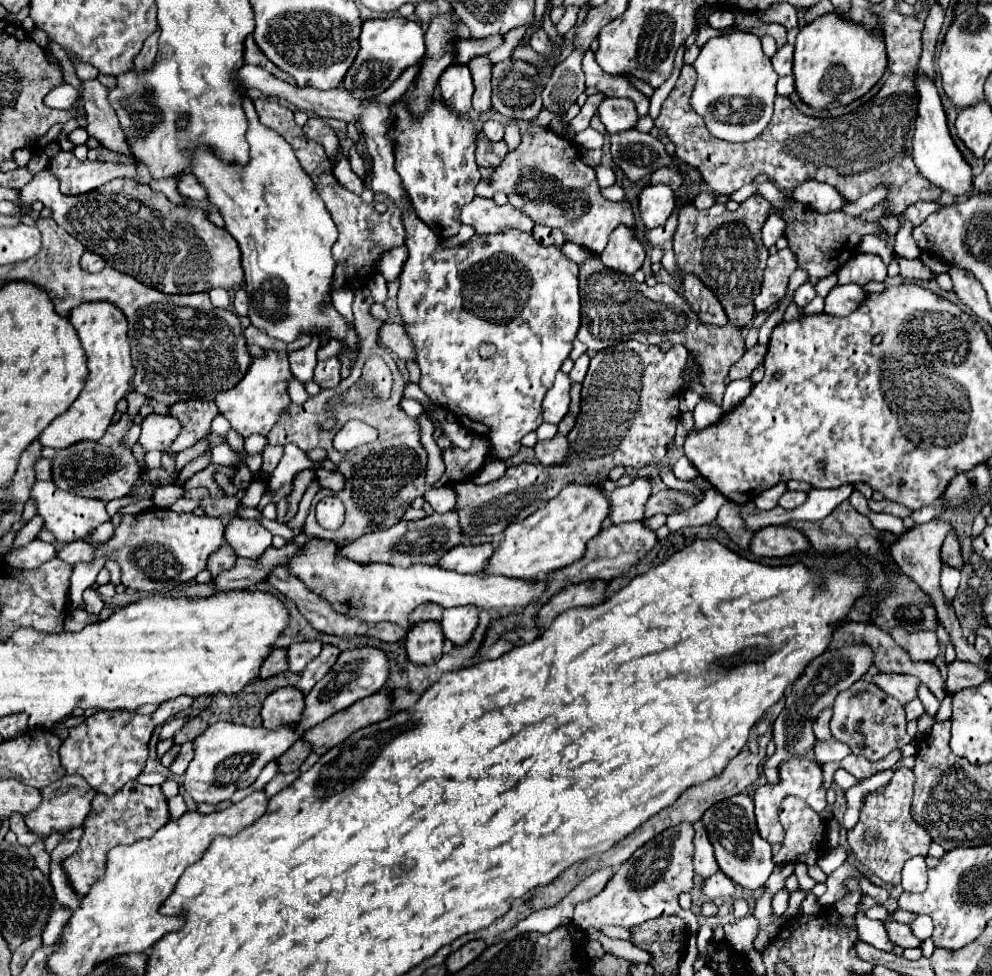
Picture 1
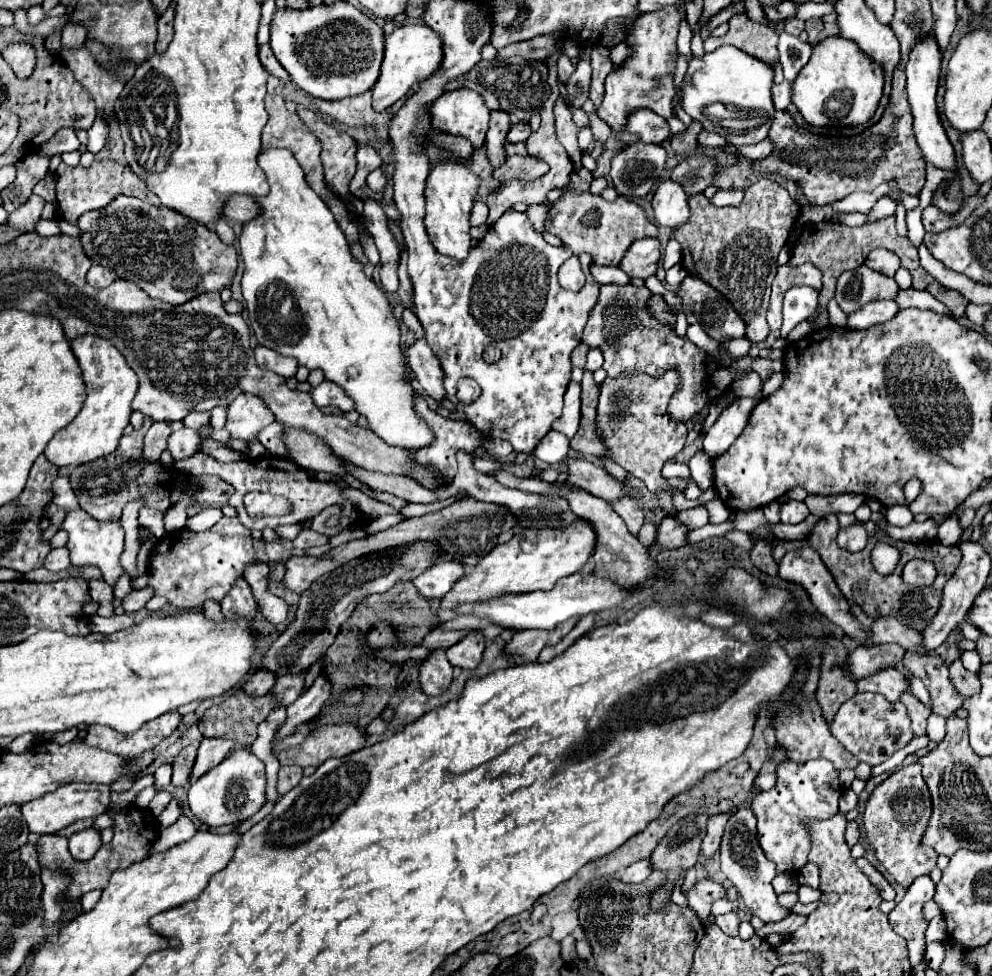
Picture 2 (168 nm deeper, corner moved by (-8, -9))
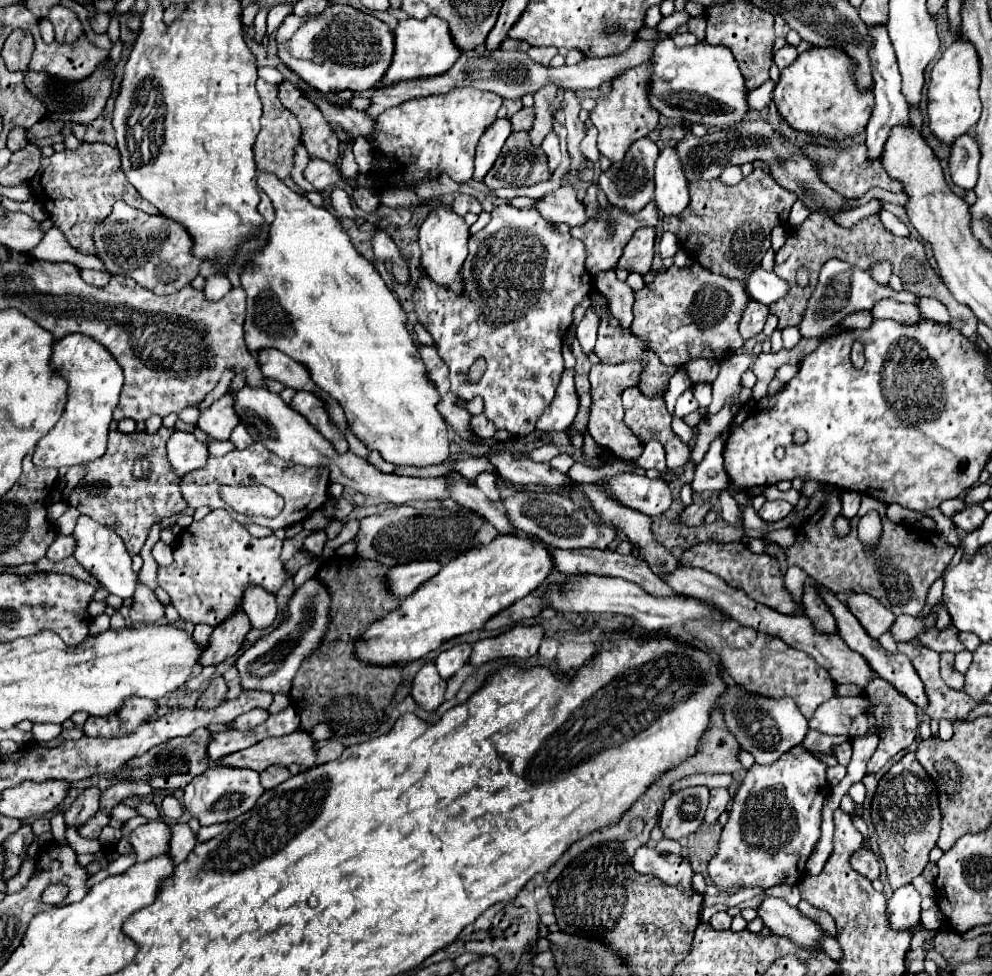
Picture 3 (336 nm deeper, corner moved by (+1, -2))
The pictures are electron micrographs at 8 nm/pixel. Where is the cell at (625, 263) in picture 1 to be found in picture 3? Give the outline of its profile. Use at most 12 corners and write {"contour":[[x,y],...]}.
{"contour":[[655,229],[635,231],[617,267],[649,273]]}

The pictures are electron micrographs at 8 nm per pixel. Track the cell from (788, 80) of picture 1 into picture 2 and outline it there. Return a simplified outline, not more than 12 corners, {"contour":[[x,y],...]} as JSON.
{"contour":[[790,82],[772,86],[776,110],[786,110],[792,96]]}

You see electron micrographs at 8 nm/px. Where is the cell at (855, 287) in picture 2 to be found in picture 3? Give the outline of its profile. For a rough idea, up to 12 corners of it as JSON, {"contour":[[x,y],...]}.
{"contour":[[829,259],[803,315],[803,337],[821,337],[847,313],[915,295]]}

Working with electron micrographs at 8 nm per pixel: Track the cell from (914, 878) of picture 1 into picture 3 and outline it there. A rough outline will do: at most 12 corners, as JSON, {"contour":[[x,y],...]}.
{"contour":[[907,883],[887,901],[891,929],[921,923],[921,895]]}

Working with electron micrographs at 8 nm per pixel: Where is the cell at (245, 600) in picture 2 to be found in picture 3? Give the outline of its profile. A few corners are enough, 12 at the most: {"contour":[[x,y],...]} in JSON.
{"contour":[[235,609],[219,623],[203,653],[203,665],[233,657],[251,623]]}

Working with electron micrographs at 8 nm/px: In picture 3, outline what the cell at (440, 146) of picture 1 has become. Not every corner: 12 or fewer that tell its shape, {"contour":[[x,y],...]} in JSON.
{"contour":[[437,203],[419,231],[421,267],[463,289],[469,227]]}

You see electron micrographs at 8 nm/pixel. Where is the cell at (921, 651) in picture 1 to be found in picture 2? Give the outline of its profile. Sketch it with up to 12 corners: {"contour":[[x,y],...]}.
{"contour":[[876,618],[872,644],[896,642],[924,654],[920,632],[896,618]]}

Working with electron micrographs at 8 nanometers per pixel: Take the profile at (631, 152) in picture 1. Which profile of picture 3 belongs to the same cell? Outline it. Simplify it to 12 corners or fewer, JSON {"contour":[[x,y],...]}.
{"contour":[[637,139],[599,175],[609,203],[631,213],[653,199],[659,149]]}

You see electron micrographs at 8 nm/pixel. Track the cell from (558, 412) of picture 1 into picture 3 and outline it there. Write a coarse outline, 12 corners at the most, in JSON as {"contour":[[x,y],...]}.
{"contour":[[565,369],[537,429],[567,431],[577,415],[573,371]]}

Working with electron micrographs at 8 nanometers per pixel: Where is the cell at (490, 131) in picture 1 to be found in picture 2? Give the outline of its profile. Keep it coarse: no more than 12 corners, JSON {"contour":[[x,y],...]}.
{"contour":[[514,124],[508,142],[524,142],[532,134],[530,124]]}

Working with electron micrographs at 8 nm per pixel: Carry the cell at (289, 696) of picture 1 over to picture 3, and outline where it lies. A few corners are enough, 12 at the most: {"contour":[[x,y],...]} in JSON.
{"contour":[[253,709],[239,719],[231,727],[239,731],[255,729],[265,723],[269,713],[265,709]]}

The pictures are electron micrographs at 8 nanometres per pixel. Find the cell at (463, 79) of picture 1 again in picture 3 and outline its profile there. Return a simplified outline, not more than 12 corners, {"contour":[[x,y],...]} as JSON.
{"contour":[[473,87],[415,97],[375,119],[407,179],[473,177],[501,97]]}

